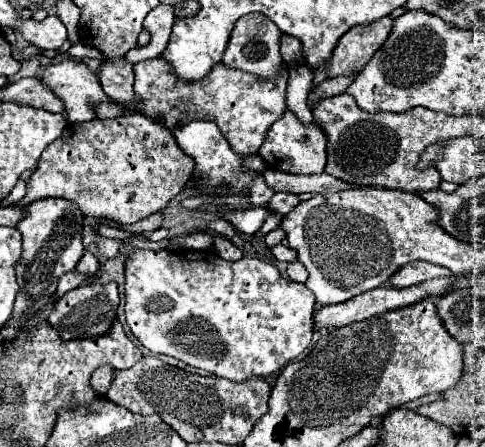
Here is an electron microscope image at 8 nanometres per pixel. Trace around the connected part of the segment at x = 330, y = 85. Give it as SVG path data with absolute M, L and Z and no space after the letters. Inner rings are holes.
M347 75L347 77L333 77L333 79L325 79L321 85L317 85L313 89L313 97L309 97L309 105L317 99L323 99L323 97L331 97L331 95L339 95L343 93L351 83L353 83L355 77Z

